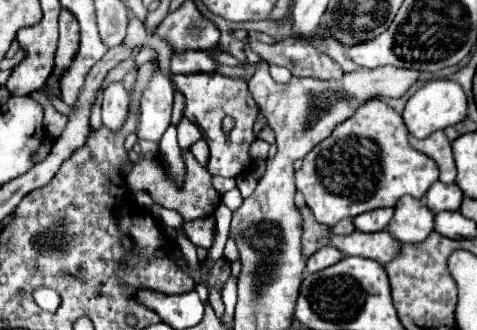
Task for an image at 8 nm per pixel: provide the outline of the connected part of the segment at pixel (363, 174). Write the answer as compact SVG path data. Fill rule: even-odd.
M381 99L367 101L351 119L337 125L335 131L303 159L303 167L295 173L297 191L303 193L305 203L313 211L315 219L327 227L337 225L343 217L357 217L379 207L395 207L395 203L407 193L421 199L427 193L429 185L433 185L437 179L437 163L409 145L407 129L401 115Z

